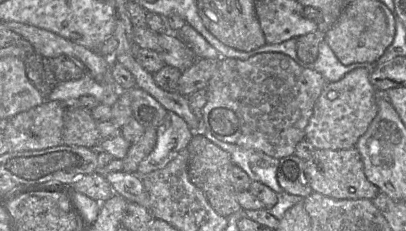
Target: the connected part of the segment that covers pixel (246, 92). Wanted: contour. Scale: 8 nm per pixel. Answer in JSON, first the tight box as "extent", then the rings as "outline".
{"extent":[201,52,327,159],"outline":[[[281,52],[260,53],[247,60],[221,58],[218,69],[206,87],[208,100],[202,111],[201,123],[223,142],[280,159],[294,154],[296,145],[305,138],[305,128],[315,102],[327,83],[319,72],[298,65]]]}

